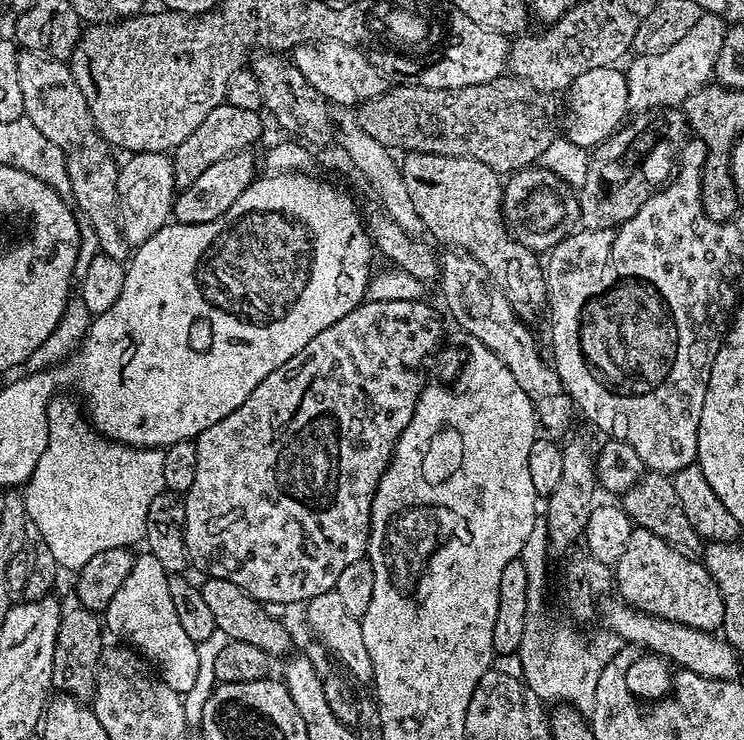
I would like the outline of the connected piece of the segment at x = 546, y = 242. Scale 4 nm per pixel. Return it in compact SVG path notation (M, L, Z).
M529 166L507 177L503 214L512 236L537 254L547 253L580 224L580 197L577 189L541 166Z

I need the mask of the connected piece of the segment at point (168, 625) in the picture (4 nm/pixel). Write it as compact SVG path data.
M143 555L133 559L130 574L126 574L126 582L122 582L122 590L114 594L110 606L102 613L102 620L111 635L113 632L121 636L125 645L131 646L152 665L170 690L183 694L198 678L198 650L186 630L182 630L182 622L178 622L178 610L174 610L170 598L170 574L158 558Z

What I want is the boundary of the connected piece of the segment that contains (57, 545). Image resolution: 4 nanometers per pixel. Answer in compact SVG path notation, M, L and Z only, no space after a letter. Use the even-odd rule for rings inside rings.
M53 398L46 409L46 443L37 455L36 465L22 495L26 514L31 527L40 535L39 539L50 548L59 567L79 570L102 550L115 548L131 549L132 544L144 540L146 514L150 514L150 502L165 491L162 478L163 451L159 448L132 448L128 444L118 444L101 436L92 427L81 405L75 399Z

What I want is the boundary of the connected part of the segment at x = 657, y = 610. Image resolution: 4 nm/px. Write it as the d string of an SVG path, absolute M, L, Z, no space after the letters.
M633 527L630 542L622 558L614 565L614 588L620 591L619 599L658 618L673 620L703 632L715 633L724 626L724 603L716 580L699 559L679 552L650 530Z

